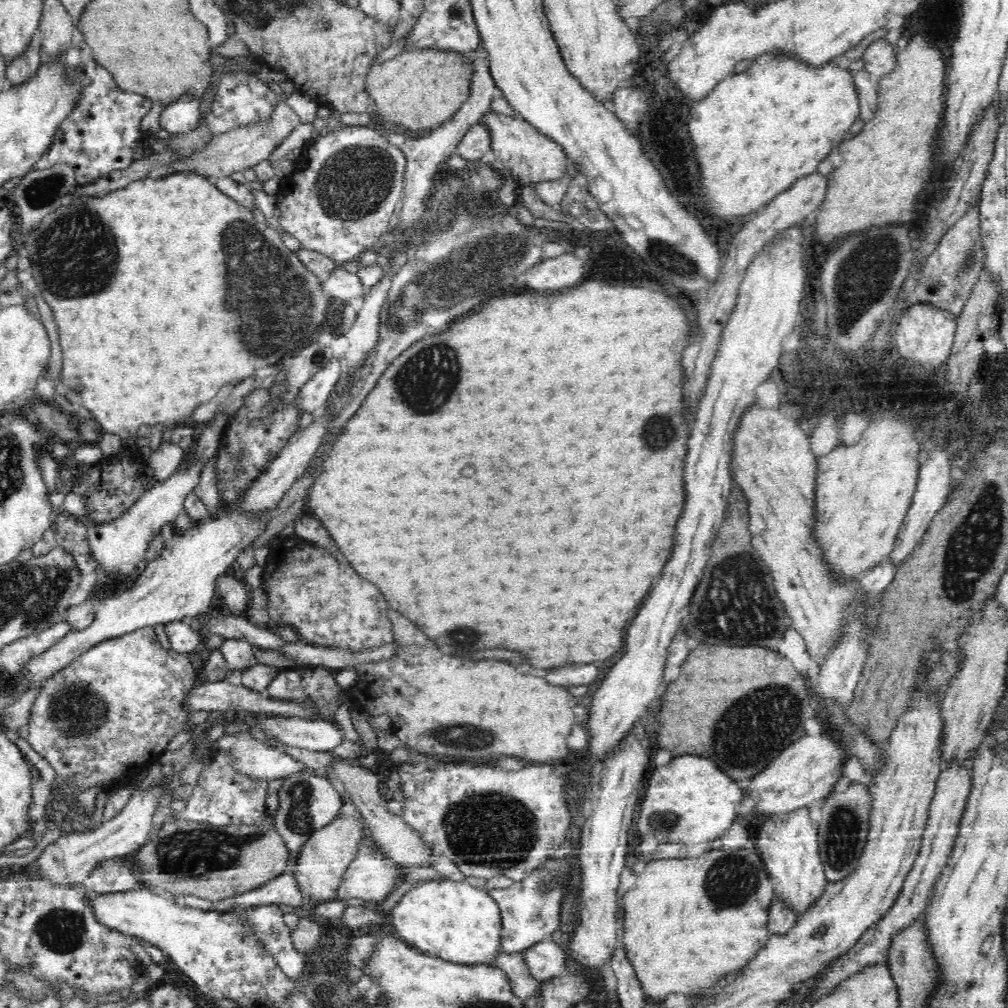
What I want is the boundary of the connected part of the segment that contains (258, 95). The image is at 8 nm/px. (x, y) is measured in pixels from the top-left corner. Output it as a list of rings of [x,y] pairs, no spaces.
[[[247,72],[225,73],[216,89],[216,94],[211,113],[206,116],[208,129],[214,133],[223,133],[238,125],[255,123],[262,119],[267,119],[274,111],[274,106],[278,103],[274,92],[270,90],[261,80],[256,80]]]

